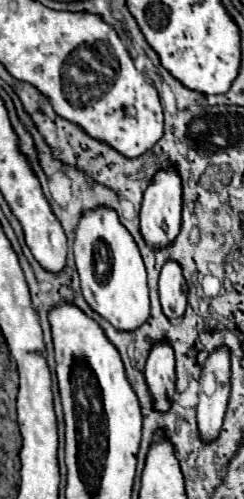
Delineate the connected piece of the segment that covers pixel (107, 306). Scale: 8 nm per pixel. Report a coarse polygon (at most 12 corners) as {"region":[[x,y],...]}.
{"region":[[113,208],[85,210],[75,264],[117,330],[149,318],[141,252]]}

